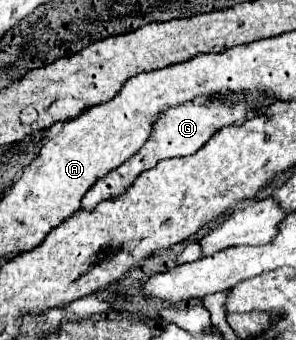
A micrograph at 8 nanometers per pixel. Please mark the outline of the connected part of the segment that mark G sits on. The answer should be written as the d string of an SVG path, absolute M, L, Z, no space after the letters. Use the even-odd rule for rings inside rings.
M254 90L254 92L246 92L246 94L236 92L236 94L224 94L224 96L198 96L190 102L184 102L182 106L172 106L170 110L164 110L164 114L160 114L156 118L150 138L142 144L142 150L138 150L138 154L134 154L134 158L130 158L122 166L118 166L118 170L102 176L82 198L82 208L92 210L98 202L124 194L132 186L132 182L138 178L140 172L154 168L164 158L190 156L190 154L198 152L212 138L212 134L216 134L220 128L244 124L246 120L264 112L274 102L276 102L276 98L268 90ZM250 96L264 96L264 102L252 104Z

